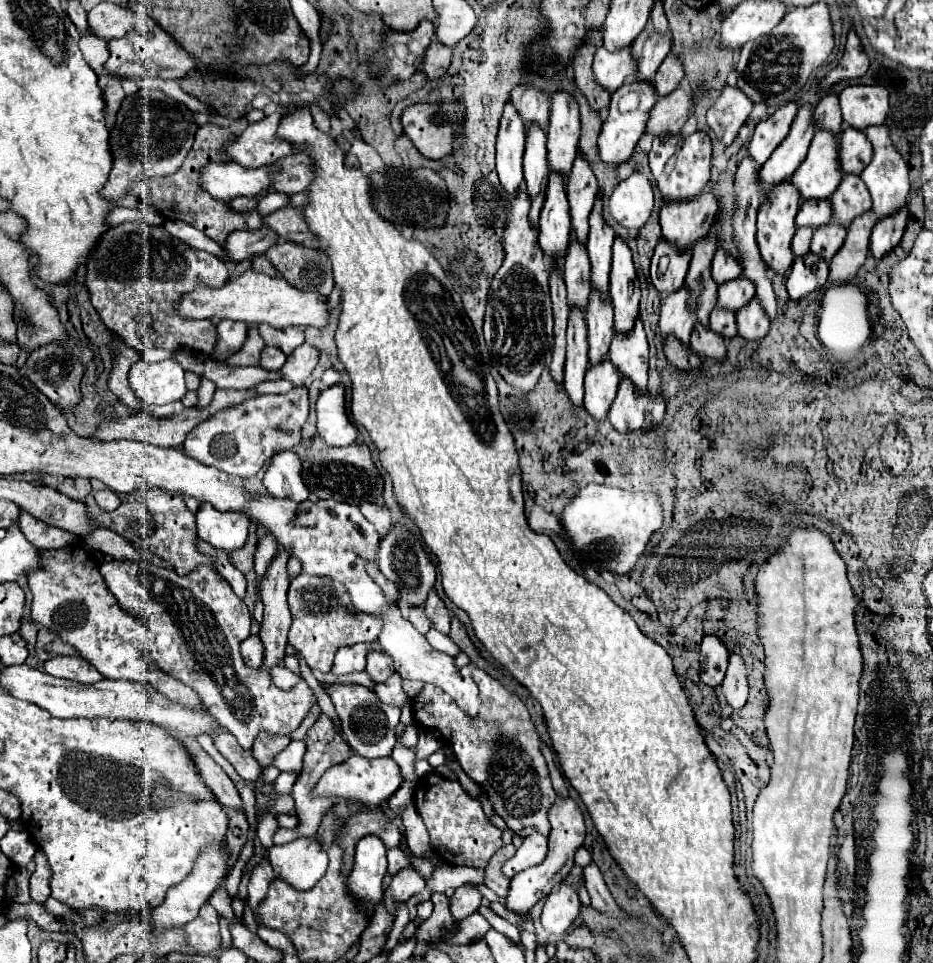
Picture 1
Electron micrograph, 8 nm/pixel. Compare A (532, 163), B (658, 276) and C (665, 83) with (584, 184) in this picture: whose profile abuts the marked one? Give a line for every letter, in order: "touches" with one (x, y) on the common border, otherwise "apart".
A: apart
B: apart
C: apart

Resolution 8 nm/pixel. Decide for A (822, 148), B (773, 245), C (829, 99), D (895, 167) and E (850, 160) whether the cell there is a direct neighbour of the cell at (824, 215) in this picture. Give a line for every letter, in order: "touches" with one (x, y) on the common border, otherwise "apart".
A: touches (815, 198)
B: touches (796, 214)
C: apart
D: apart
E: apart

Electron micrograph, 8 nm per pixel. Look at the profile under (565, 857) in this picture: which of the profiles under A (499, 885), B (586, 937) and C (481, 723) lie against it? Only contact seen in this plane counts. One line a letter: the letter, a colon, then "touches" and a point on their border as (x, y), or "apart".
A: touches (509, 888)
B: apart
C: touches (547, 816)

